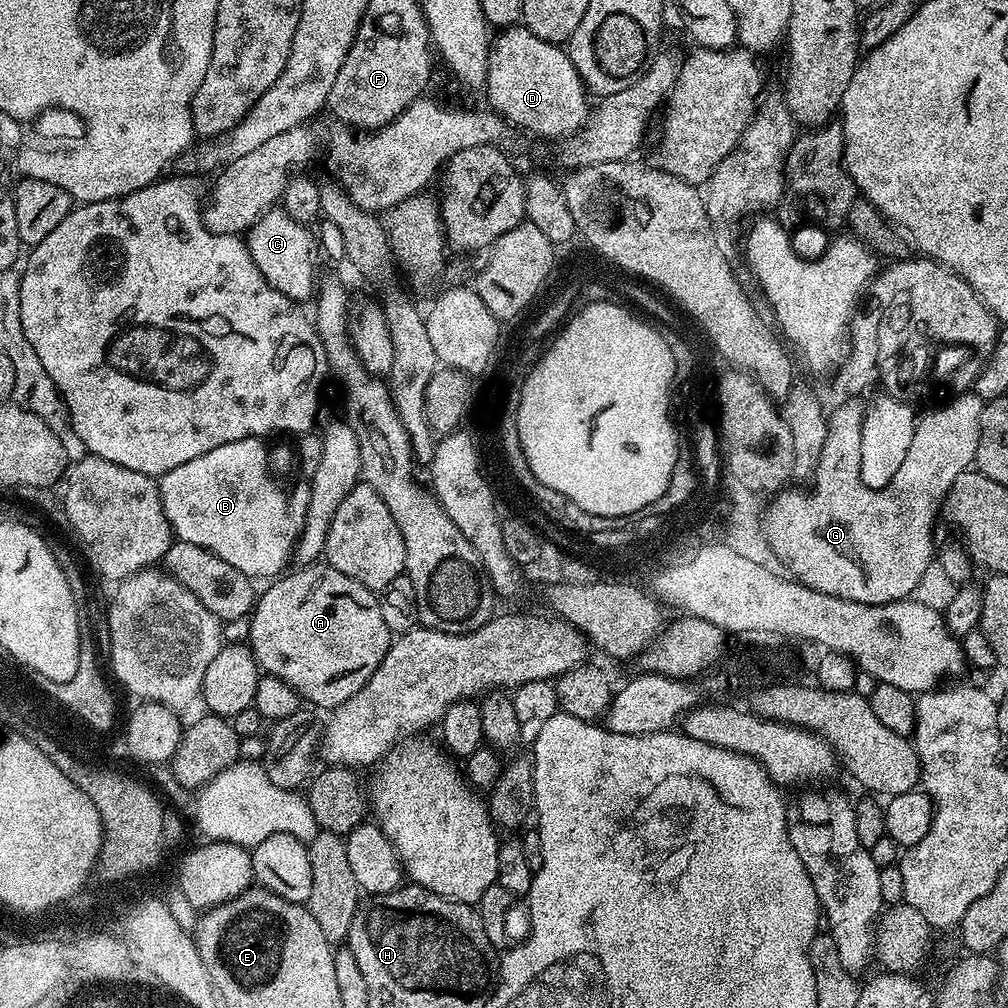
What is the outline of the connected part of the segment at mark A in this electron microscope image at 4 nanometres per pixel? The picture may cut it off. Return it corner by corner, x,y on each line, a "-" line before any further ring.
317,562
297,567
297,572
289,571
273,579
268,589
259,593
250,613
250,634
247,643
252,649
256,663
269,676
282,678
305,701
308,700
317,709
331,710
346,702
378,670
382,658
386,658
388,645
394,639
394,633
382,619
382,606
377,593
372,592
362,582
346,578
334,570
327,562

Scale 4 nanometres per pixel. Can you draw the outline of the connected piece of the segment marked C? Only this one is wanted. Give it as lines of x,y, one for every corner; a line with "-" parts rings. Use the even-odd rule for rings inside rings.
277,206
258,218
258,222
254,222
254,226
248,229
246,243
250,258
254,258
254,266
262,270
262,278
266,278
274,290
297,302
313,299
318,287
318,240
311,227
294,222
294,218
284,212
283,207

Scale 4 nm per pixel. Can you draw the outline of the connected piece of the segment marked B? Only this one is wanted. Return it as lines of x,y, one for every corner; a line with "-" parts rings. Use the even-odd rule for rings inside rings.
259,436
226,442
226,446
210,450
210,454
198,454
198,458
193,458
191,462
174,466
174,470
159,477
158,483
162,506
176,540
194,542
194,546
202,546
218,554
222,562
230,562
234,570
242,570
242,574
247,576
276,578
289,567
288,559
293,559
296,542
304,530
310,494
308,484
304,482
288,493
276,485
276,480
268,469
268,452
264,449
264,443

